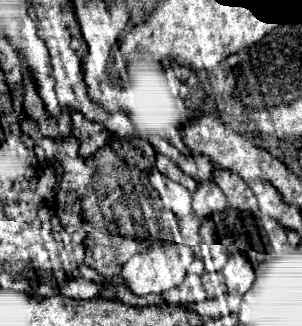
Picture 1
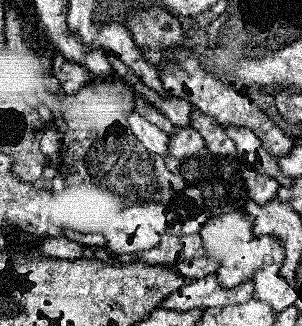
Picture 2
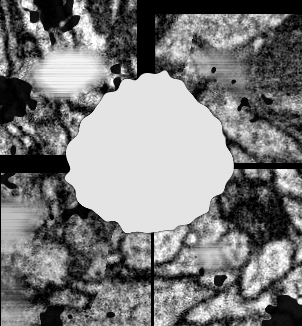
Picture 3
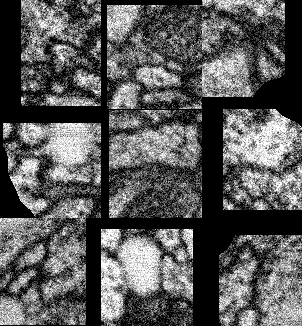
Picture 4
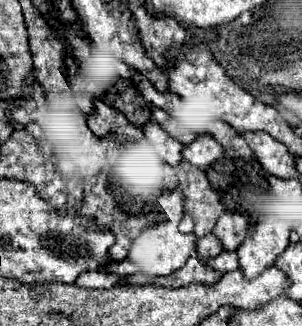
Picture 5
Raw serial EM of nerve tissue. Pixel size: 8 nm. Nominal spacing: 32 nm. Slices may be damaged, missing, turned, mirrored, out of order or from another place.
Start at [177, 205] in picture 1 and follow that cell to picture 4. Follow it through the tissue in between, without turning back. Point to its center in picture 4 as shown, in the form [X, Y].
[148, 77]

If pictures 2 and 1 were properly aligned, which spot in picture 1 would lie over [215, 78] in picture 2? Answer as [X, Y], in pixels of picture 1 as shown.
[234, 130]

